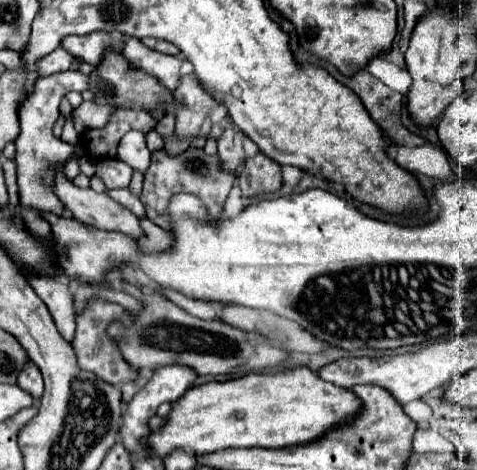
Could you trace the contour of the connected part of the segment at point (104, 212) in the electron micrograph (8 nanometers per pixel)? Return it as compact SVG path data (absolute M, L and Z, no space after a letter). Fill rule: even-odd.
M63 165L57 169L57 179L55 179L55 193L57 197L65 203L65 209L81 223L95 227L95 229L105 229L105 231L119 231L119 233L127 233L129 237L139 239L143 235L143 229L139 225L139 219L123 205L115 203L107 193L93 193L93 189L79 189L73 183L69 183L69 179L65 179L63 175Z

